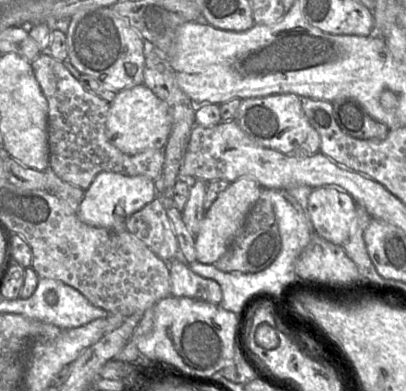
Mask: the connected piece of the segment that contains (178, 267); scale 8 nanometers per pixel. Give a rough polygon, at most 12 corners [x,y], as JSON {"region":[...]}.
{"region":[[182,259],[167,263],[171,296],[220,305],[216,281],[193,273]]}

